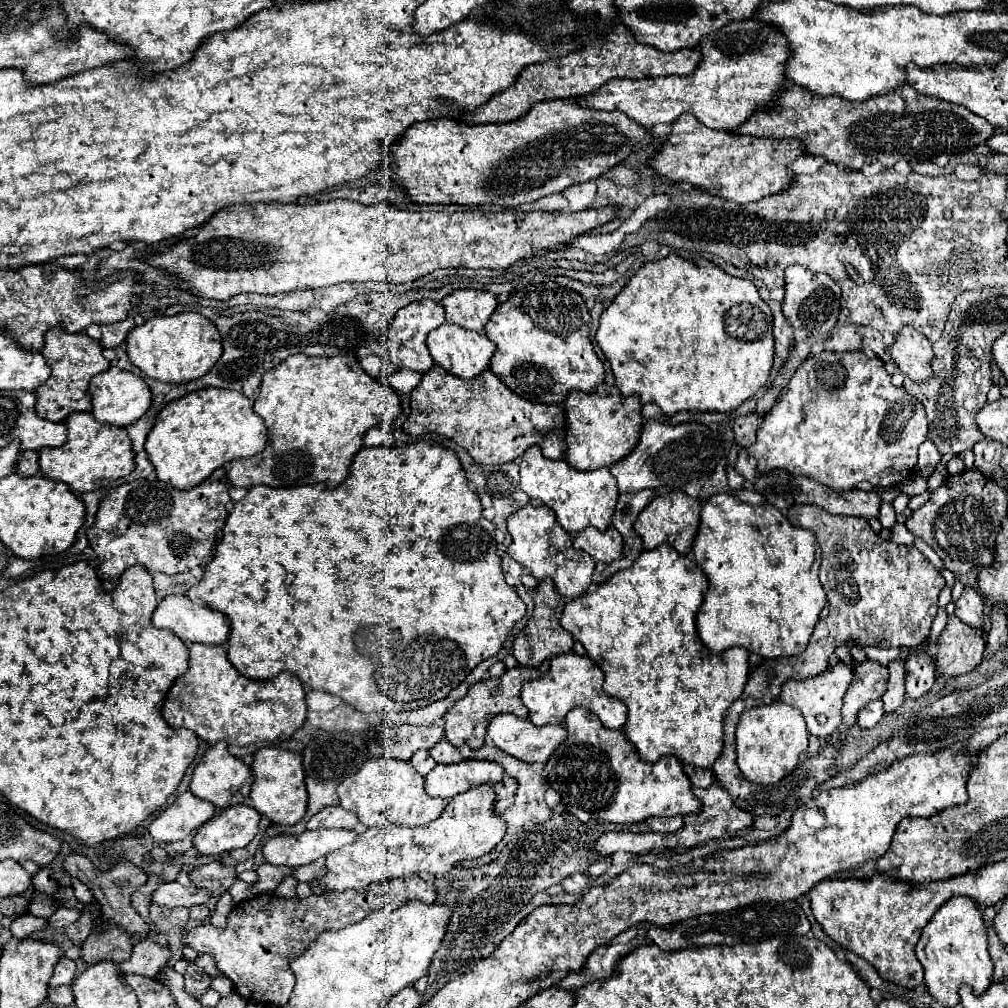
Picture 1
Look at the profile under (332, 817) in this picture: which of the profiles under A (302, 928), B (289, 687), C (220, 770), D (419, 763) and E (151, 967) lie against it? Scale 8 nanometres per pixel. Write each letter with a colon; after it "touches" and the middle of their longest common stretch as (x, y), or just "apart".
A: apart
B: apart
C: apart
D: apart
E: apart

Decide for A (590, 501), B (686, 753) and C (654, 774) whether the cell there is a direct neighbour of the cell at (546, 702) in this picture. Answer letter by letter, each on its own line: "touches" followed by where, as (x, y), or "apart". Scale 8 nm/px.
A: apart
B: touches (606, 691)
C: touches (594, 714)

